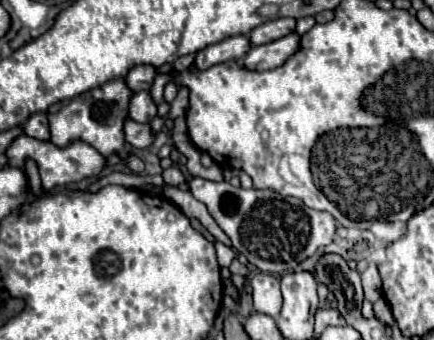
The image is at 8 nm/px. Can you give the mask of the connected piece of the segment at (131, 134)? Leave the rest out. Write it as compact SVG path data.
M129 119L125 123L125 141L131 143L133 147L143 149L143 147L149 147L155 141L155 135L153 135L149 125L143 125L143 123Z

